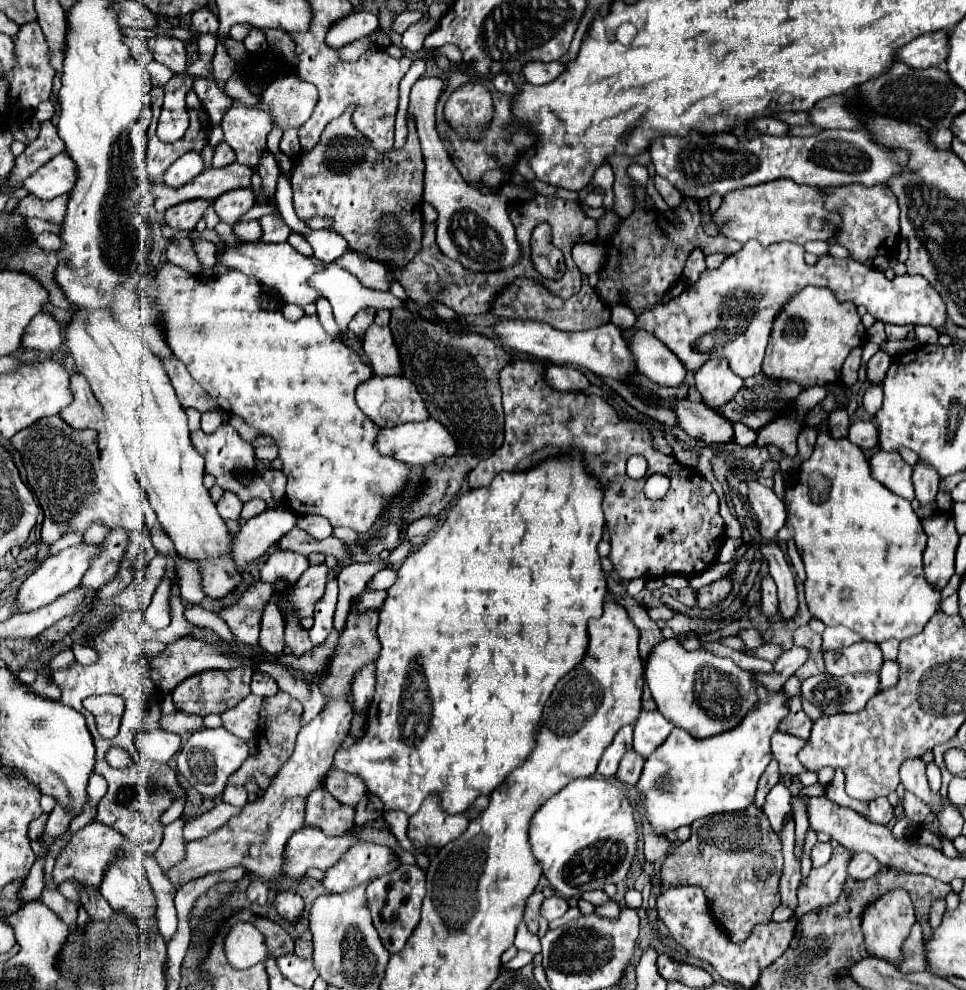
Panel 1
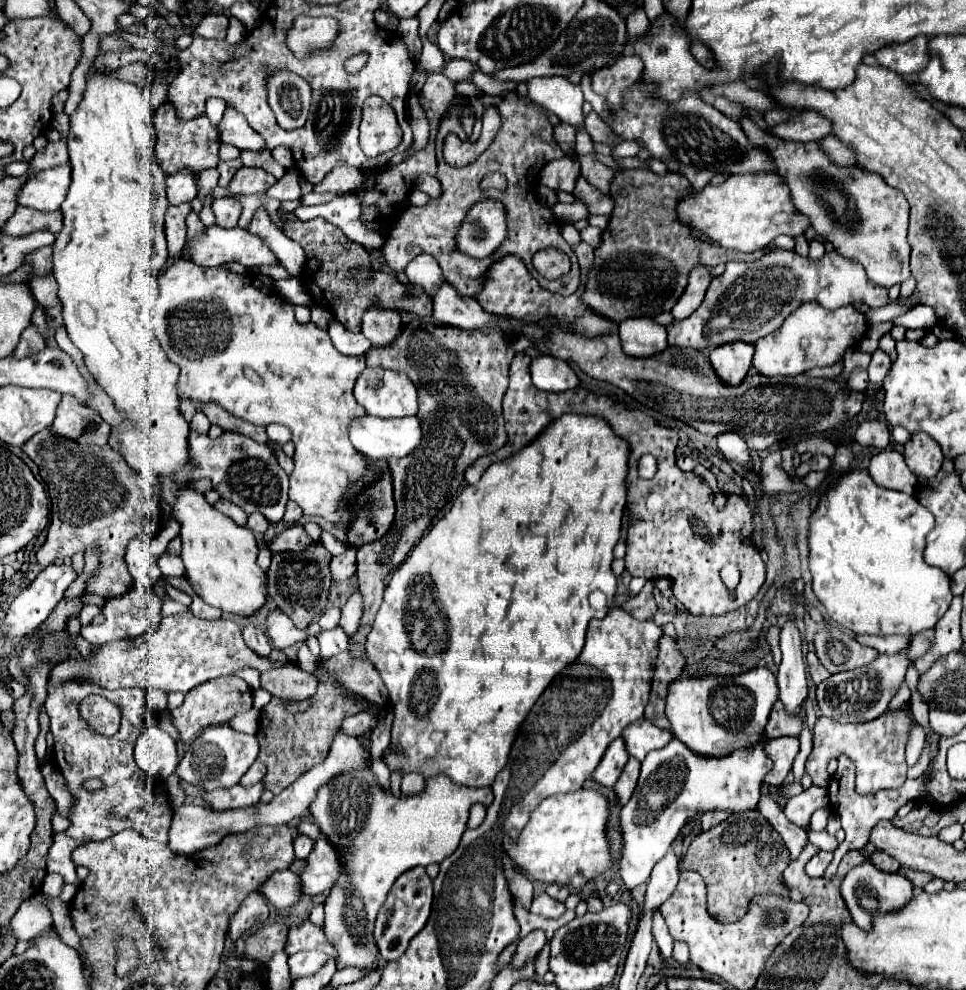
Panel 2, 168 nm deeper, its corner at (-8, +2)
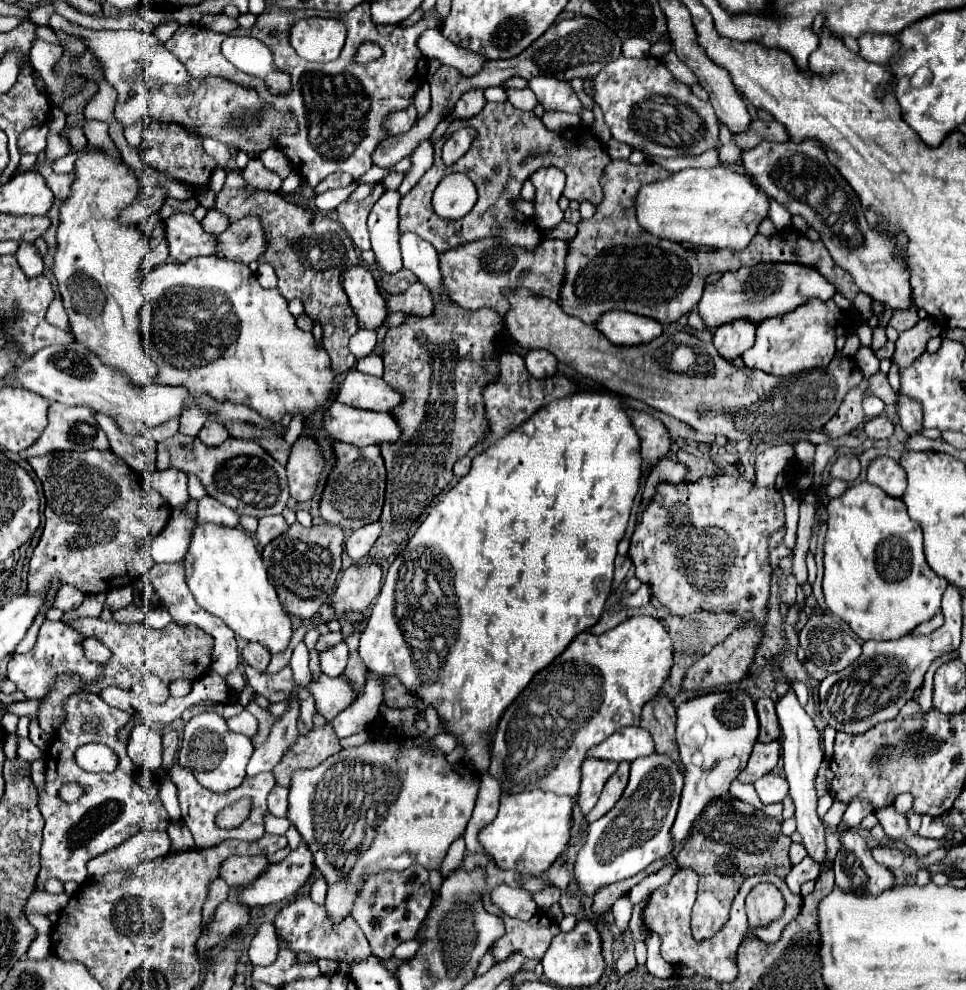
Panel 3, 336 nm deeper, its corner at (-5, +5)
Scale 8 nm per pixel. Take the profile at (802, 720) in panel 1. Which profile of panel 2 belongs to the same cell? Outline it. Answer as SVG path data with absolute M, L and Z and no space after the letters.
M781 701L775 703L771 715L769 715L769 723L765 727L765 735L767 739L775 739L775 737L783 737L783 735L793 735L799 737L799 733L803 731L803 717L799 715L789 715L783 707Z

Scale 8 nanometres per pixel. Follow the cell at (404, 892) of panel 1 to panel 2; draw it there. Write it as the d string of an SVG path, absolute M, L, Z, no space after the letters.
M413 867L403 875L399 875L375 921L375 941L385 961L393 961L403 955L409 941L425 927L431 913L431 903L433 903L433 885L431 877L425 873L425 867Z

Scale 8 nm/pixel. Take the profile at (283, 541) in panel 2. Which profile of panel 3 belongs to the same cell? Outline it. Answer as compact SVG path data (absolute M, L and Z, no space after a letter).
M266 516L266 518L258 520L258 530L256 530L254 538L260 546L266 546L272 538L280 536L282 530L288 530L288 524L284 522L282 516Z

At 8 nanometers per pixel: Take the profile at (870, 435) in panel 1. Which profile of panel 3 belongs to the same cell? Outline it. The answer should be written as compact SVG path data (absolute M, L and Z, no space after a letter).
M878 416L878 418L872 418L864 424L864 432L868 434L870 440L884 440L894 434L894 424L888 418Z

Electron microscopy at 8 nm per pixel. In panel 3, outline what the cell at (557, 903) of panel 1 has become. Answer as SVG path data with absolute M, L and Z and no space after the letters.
M500 884L500 886L490 890L490 900L510 918L528 920L536 914L536 904L534 904L532 896L526 890L520 890L520 888Z

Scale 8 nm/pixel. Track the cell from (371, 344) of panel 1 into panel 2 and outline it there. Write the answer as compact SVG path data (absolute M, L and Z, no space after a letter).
M371 309L371 313L363 315L363 335L375 347L387 347L395 343L401 333L401 317L397 311Z

